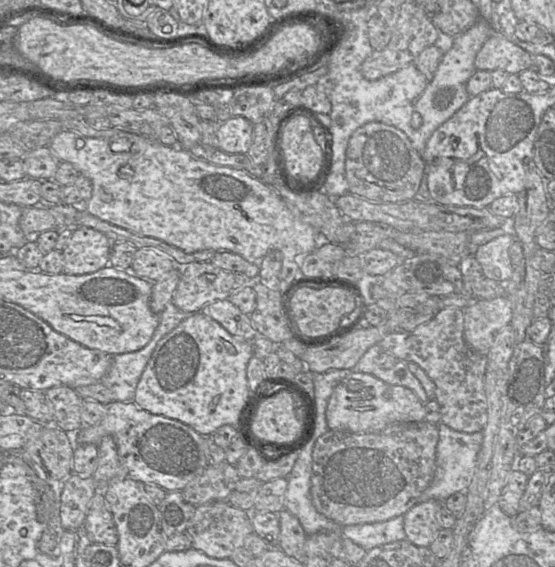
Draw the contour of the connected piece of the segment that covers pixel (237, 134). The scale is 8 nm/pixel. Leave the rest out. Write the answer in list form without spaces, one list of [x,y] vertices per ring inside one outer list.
[[[233,116],[217,127],[218,149],[228,154],[247,153],[252,133],[253,123],[244,117]]]

